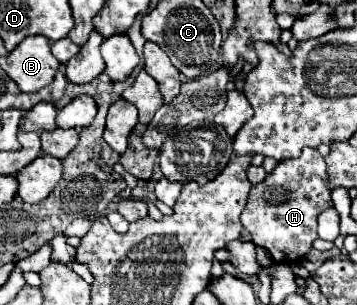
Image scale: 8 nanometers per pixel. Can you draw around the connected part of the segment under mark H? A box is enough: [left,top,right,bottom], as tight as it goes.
[242,147,330,263]

